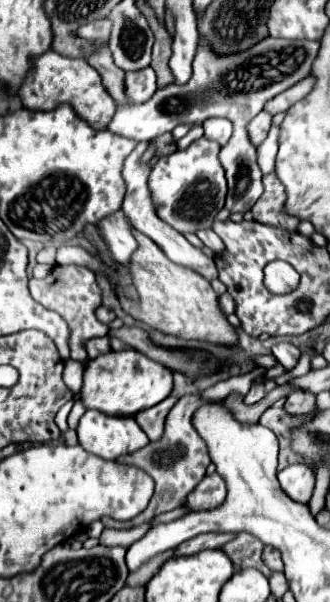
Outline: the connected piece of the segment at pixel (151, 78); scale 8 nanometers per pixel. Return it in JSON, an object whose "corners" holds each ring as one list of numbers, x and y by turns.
{"corners":[[145,67,141,71,129,71,127,79,127,95,131,97,131,101,135,103,145,103,147,99,151,99,151,95,155,93,155,71,151,67]]}

